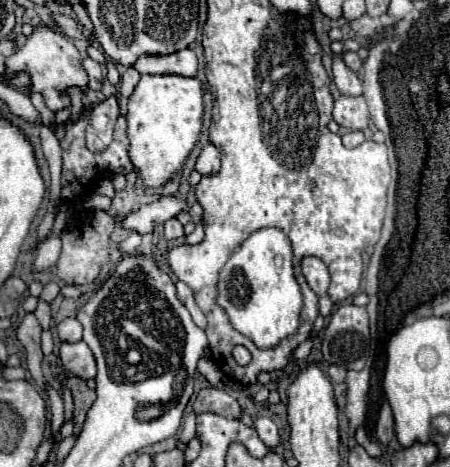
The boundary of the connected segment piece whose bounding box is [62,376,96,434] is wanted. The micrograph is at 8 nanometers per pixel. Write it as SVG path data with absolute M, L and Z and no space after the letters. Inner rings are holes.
M62 376L62 380L72 390L72 396L74 396L74 434L78 434L82 424L84 424L88 408L96 402L96 392L90 390L86 386L86 382L80 380L80 378L66 378L66 376Z

